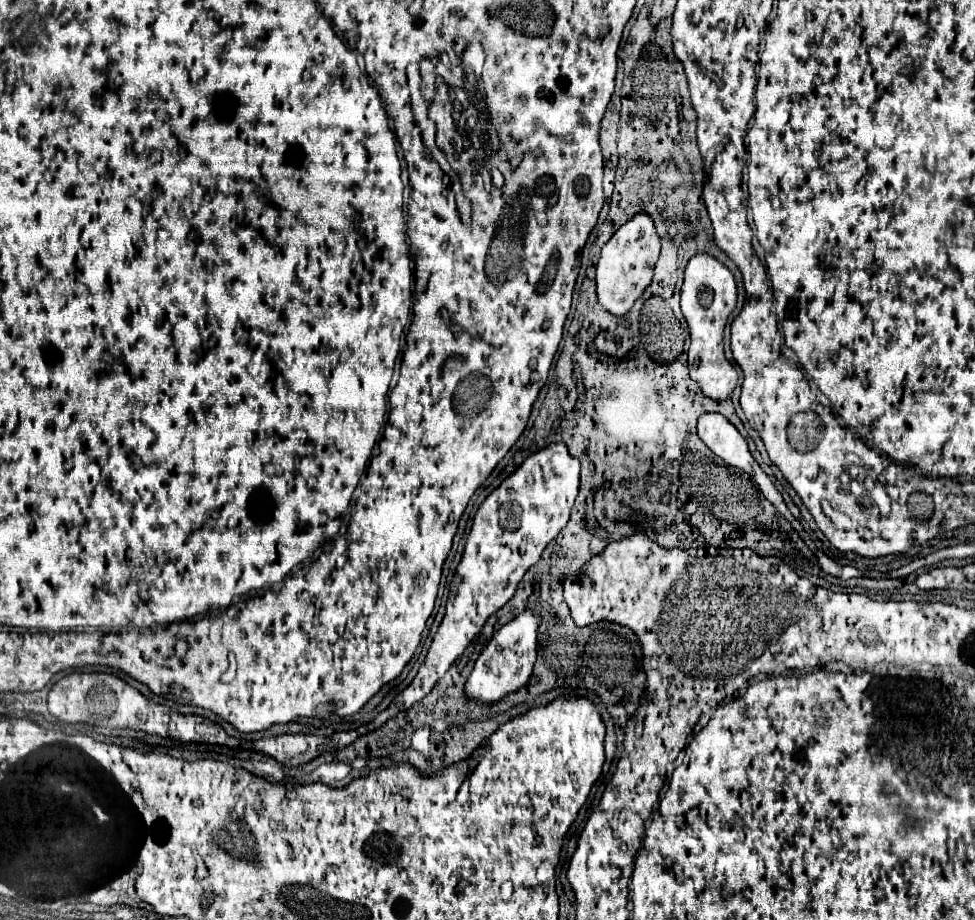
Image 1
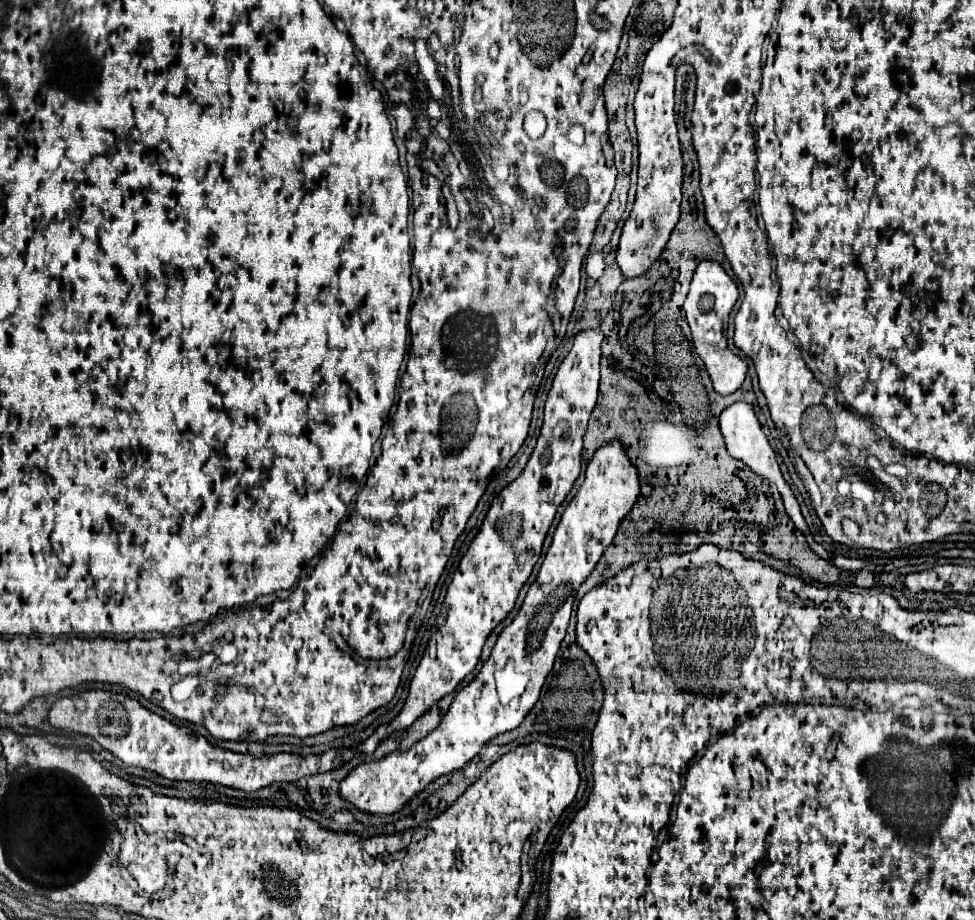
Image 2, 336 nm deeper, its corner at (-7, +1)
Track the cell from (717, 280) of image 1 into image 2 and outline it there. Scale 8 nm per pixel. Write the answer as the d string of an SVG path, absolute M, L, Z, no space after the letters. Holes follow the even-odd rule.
M701 261L697 265L683 309L687 313L687 323L691 327L695 351L703 359L707 373L713 381L713 389L719 395L735 393L743 385L747 375L747 363L729 349L727 337L725 337L727 319L737 299L739 299L739 289L735 281L725 273L725 269L717 261Z

